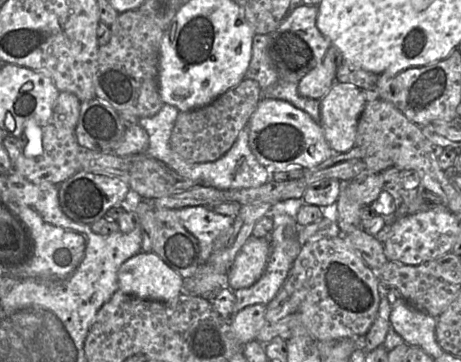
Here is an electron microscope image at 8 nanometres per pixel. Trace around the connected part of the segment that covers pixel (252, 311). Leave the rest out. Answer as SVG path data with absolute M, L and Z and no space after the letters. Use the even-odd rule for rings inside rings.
M251 305L228 320L232 334L241 346L256 340L257 333L264 323L265 310L264 305Z

